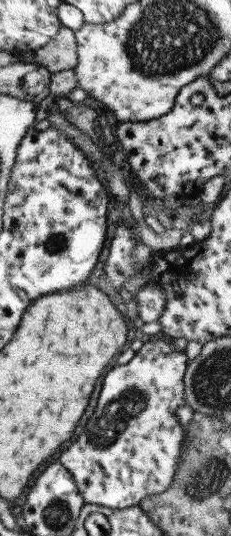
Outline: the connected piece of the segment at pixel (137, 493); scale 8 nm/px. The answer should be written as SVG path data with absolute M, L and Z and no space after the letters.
M154 337L144 342L127 363L117 365L105 374L93 416L89 417L77 440L57 458L71 474L84 503L111 508L111 511L124 510L138 506L146 497L162 494L171 485L185 442L185 427L175 419L175 410L185 406L182 381L185 368L184 350L176 350L172 340Z

